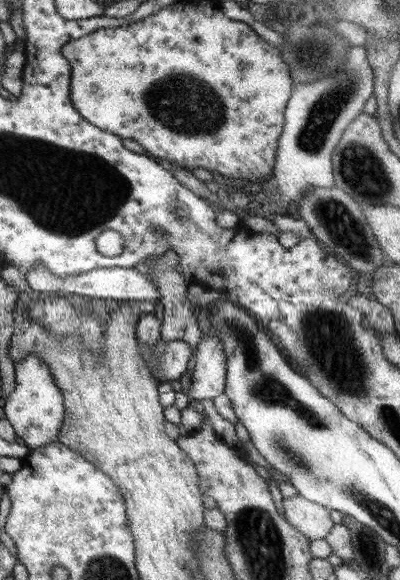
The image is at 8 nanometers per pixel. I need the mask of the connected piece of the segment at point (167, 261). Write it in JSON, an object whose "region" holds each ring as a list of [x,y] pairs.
{"region":[[[167,250],[162,257],[158,257],[156,261],[150,265],[150,284],[156,288],[159,302],[163,307],[161,320],[161,328],[159,331],[160,340],[167,341],[183,341],[192,349],[192,358],[196,354],[197,345],[201,342],[202,335],[200,334],[200,325],[196,323],[196,318],[193,314],[193,309],[186,299],[187,285],[182,279],[183,275],[176,271],[178,268],[178,260],[180,257],[172,250]]]}

